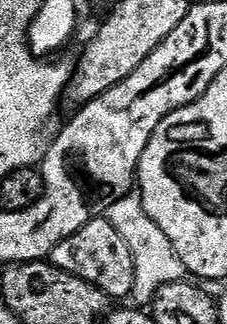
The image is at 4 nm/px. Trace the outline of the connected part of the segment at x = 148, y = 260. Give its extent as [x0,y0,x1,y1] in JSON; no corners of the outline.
[108,194,188,305]

